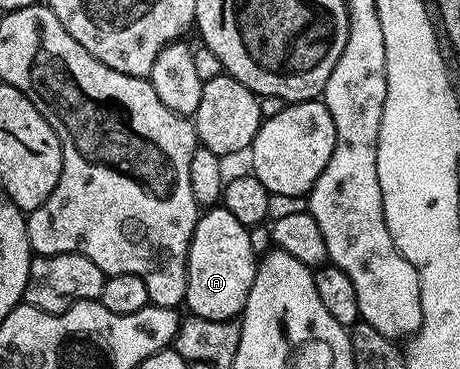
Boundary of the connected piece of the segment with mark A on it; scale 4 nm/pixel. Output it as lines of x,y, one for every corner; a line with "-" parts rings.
221,204
199,213
186,261
185,309
198,318
221,322
237,319
246,307
257,271
249,229

